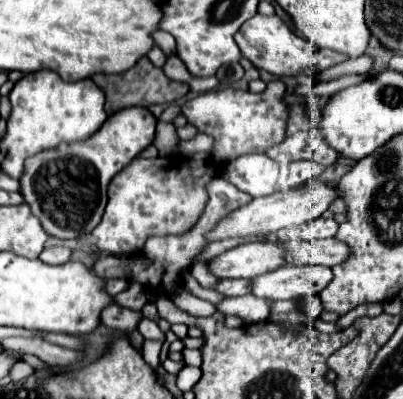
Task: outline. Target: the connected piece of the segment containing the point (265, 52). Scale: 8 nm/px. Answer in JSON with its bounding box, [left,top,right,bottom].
[235,16,317,78]

